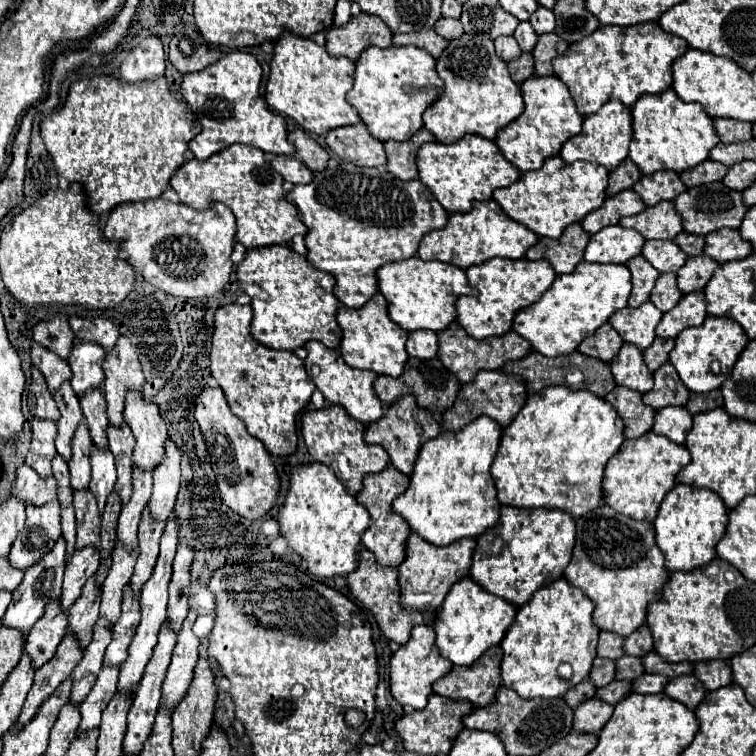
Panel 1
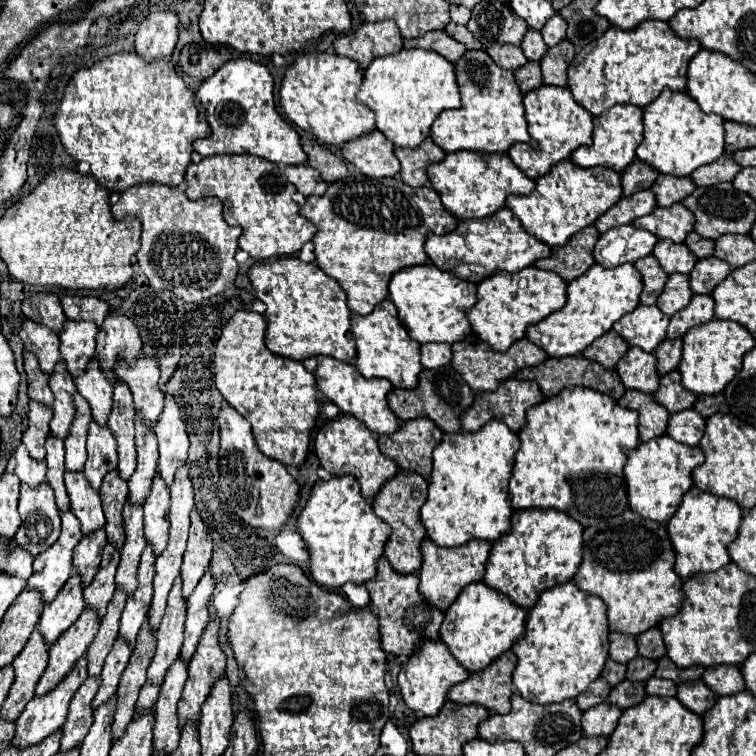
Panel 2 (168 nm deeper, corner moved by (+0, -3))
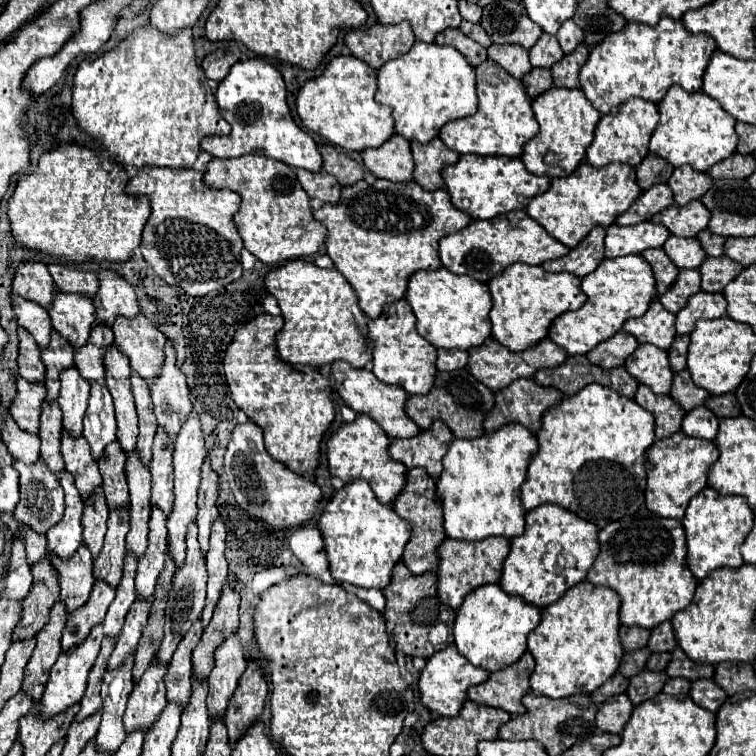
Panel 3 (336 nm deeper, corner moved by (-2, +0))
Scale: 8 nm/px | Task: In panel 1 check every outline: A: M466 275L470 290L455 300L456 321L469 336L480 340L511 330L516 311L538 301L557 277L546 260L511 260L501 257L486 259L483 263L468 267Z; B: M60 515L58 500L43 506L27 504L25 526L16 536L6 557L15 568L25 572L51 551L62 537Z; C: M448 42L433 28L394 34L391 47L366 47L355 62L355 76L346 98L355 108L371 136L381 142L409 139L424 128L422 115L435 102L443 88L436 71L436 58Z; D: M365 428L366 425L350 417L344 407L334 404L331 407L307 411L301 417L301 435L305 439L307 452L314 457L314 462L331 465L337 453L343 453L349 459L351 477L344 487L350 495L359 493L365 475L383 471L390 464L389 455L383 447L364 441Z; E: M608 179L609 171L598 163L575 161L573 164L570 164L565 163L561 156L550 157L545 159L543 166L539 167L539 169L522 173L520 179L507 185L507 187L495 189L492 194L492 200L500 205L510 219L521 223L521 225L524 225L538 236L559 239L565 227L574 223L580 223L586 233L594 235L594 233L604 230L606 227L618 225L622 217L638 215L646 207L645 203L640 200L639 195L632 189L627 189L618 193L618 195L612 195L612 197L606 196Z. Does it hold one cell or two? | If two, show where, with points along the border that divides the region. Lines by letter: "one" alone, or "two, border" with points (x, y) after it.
A: one
B: one
C: two, border (392, 44), (415, 44), (435, 58)
D: one
E: two, border (606, 196), (602, 204), (591, 210), (580, 222)

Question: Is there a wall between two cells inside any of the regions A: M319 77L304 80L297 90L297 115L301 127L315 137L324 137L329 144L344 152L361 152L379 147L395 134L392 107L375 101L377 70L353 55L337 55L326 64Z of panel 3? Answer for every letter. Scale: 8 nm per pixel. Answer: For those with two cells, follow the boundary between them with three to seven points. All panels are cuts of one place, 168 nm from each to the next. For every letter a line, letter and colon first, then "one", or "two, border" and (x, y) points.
A: one

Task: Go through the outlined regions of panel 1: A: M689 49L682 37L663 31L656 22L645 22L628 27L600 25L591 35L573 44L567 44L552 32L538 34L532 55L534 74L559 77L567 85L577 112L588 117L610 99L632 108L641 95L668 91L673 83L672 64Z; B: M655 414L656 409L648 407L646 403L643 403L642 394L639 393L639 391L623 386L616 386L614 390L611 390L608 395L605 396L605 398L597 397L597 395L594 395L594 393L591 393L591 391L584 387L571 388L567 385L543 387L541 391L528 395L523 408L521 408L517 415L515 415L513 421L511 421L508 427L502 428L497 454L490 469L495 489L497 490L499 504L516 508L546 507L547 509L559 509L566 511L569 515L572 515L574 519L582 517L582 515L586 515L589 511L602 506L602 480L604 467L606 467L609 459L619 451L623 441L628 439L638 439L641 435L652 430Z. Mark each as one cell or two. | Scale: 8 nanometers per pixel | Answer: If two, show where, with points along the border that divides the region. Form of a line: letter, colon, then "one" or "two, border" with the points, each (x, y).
A: two, border (569, 44), (563, 52), (557, 54), (551, 60), (554, 73)
B: two, border (603, 400), (606, 400), (616, 410), (622, 421), (622, 432), (626, 439)

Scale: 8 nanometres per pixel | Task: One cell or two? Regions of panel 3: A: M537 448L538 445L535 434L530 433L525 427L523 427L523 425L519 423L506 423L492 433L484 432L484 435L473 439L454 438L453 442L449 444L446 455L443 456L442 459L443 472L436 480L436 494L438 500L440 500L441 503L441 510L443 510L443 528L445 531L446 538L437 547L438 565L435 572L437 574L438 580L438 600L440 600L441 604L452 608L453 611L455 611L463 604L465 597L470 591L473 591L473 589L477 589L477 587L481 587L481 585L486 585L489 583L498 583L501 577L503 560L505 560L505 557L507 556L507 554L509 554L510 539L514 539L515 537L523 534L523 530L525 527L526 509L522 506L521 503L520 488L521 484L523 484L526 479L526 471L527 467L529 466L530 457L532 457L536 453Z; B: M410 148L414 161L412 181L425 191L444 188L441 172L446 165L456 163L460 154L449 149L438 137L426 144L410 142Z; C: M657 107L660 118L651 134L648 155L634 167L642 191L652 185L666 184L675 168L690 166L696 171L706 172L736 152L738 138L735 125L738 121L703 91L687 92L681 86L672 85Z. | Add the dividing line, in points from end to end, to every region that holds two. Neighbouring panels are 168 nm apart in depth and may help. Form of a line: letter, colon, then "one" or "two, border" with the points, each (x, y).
A: two, border (446, 538), (477, 540), (487, 536), (499, 535), (505, 536), (509, 540)
B: one
C: two, border (648, 154), (652, 153), (661, 156), (676, 167)

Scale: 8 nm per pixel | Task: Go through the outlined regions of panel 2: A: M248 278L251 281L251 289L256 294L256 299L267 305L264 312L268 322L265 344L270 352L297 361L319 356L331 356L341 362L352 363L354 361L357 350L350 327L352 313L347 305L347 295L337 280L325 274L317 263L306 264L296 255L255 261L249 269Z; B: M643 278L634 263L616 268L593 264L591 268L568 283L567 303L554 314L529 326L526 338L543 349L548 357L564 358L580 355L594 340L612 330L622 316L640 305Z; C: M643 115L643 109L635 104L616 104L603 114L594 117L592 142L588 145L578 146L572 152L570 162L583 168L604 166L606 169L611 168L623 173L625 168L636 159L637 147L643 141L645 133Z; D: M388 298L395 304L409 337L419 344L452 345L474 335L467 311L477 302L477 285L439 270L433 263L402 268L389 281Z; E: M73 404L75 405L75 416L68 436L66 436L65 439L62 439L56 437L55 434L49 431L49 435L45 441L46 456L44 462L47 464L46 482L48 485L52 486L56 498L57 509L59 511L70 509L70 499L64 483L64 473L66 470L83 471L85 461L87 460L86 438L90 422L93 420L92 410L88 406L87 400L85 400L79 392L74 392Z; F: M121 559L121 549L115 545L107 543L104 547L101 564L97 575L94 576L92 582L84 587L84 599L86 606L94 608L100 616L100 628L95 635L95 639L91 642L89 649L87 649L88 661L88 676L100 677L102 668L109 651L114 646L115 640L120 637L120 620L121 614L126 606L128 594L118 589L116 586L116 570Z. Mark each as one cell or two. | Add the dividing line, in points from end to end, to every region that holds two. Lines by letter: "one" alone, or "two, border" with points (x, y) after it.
A: one
B: one
C: one
D: one
E: two, border (64, 439), (64, 465), (66, 469)
F: two, border (117, 589), (113, 592), (106, 606), (105, 613), (100, 617)

